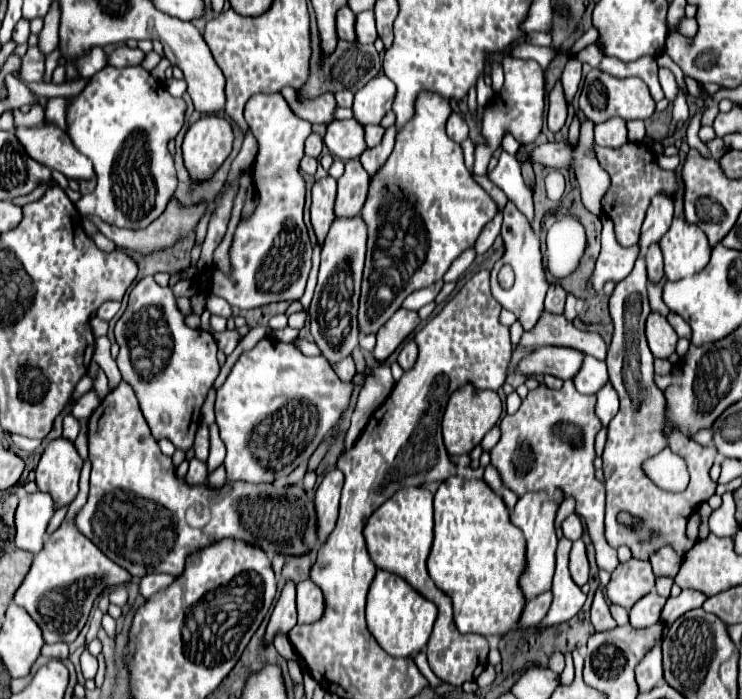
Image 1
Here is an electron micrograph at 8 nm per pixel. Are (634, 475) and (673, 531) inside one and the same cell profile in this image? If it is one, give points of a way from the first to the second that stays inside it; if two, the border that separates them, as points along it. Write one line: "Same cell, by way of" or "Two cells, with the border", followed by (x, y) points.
Same cell, by way of (655, 502)

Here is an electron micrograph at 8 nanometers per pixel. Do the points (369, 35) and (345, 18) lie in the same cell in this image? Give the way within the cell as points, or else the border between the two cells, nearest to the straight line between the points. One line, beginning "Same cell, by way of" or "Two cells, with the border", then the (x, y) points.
Two cells, with the border (356, 14), (354, 32), (356, 32), (357, 34), (357, 42)

